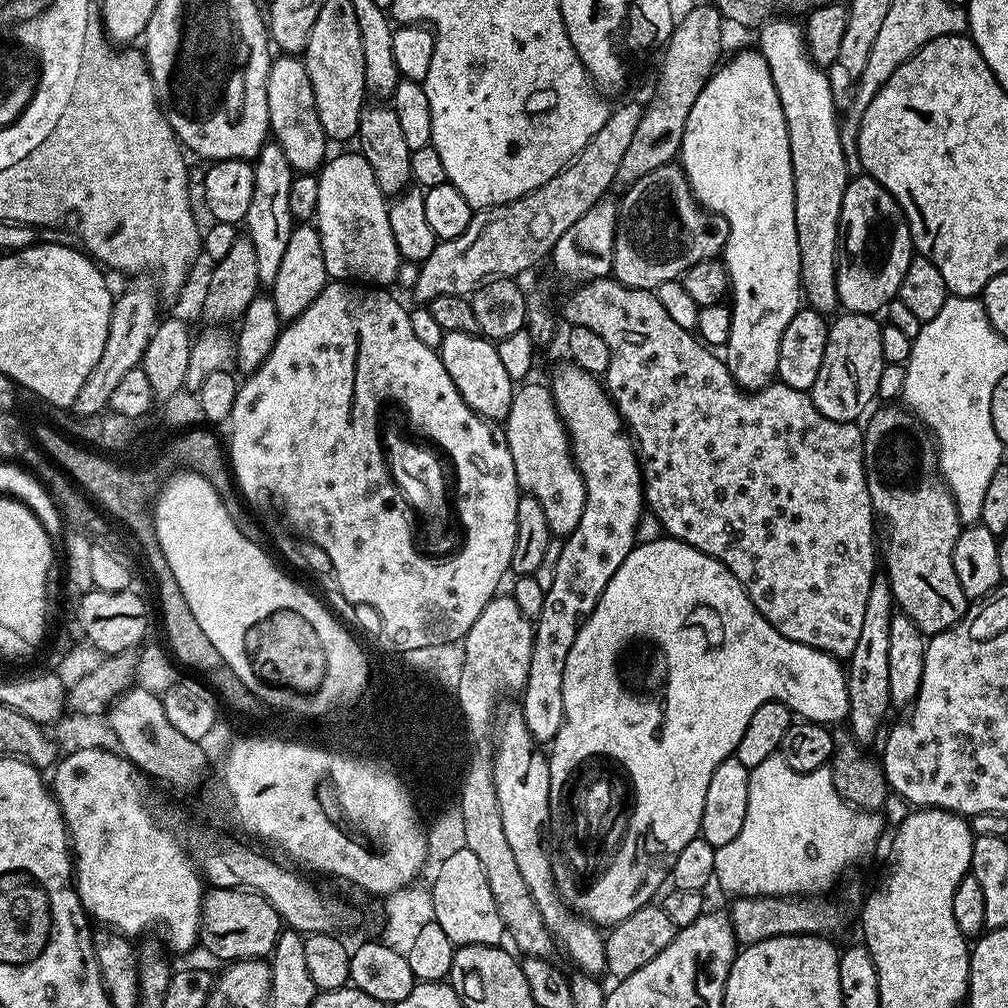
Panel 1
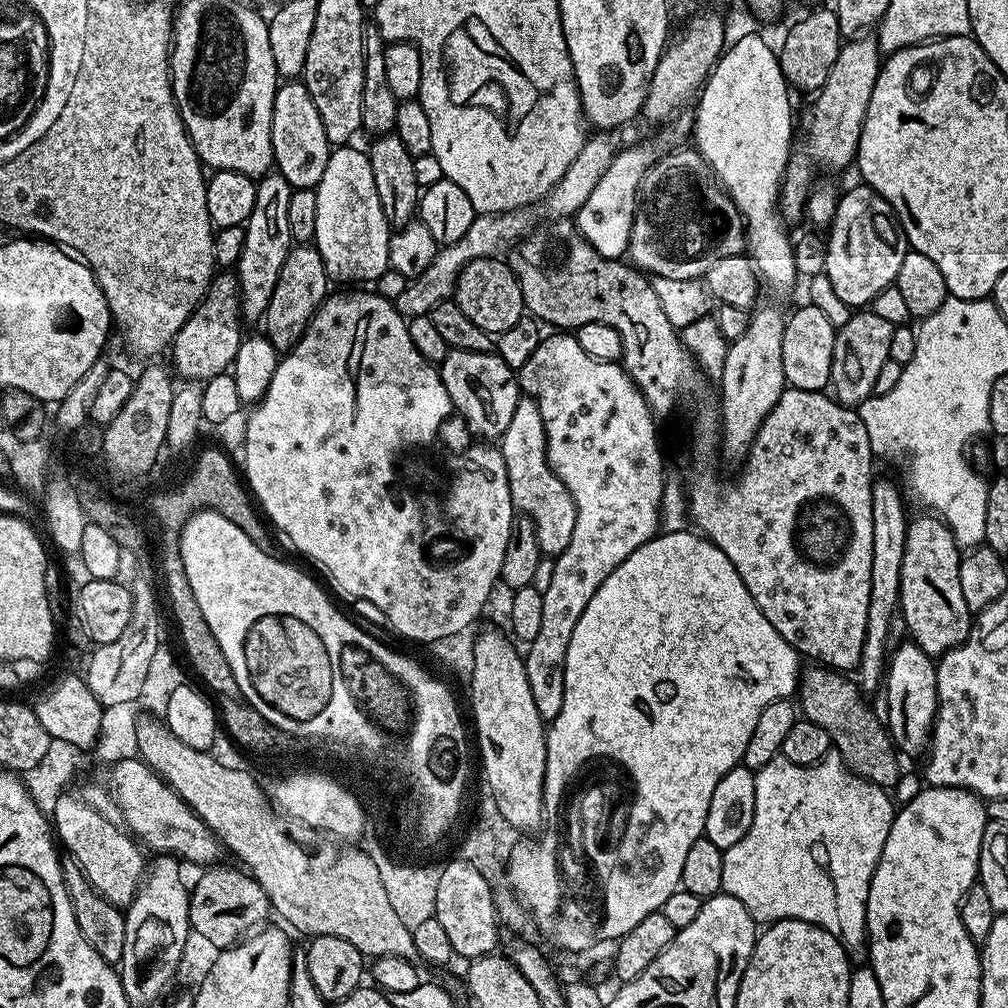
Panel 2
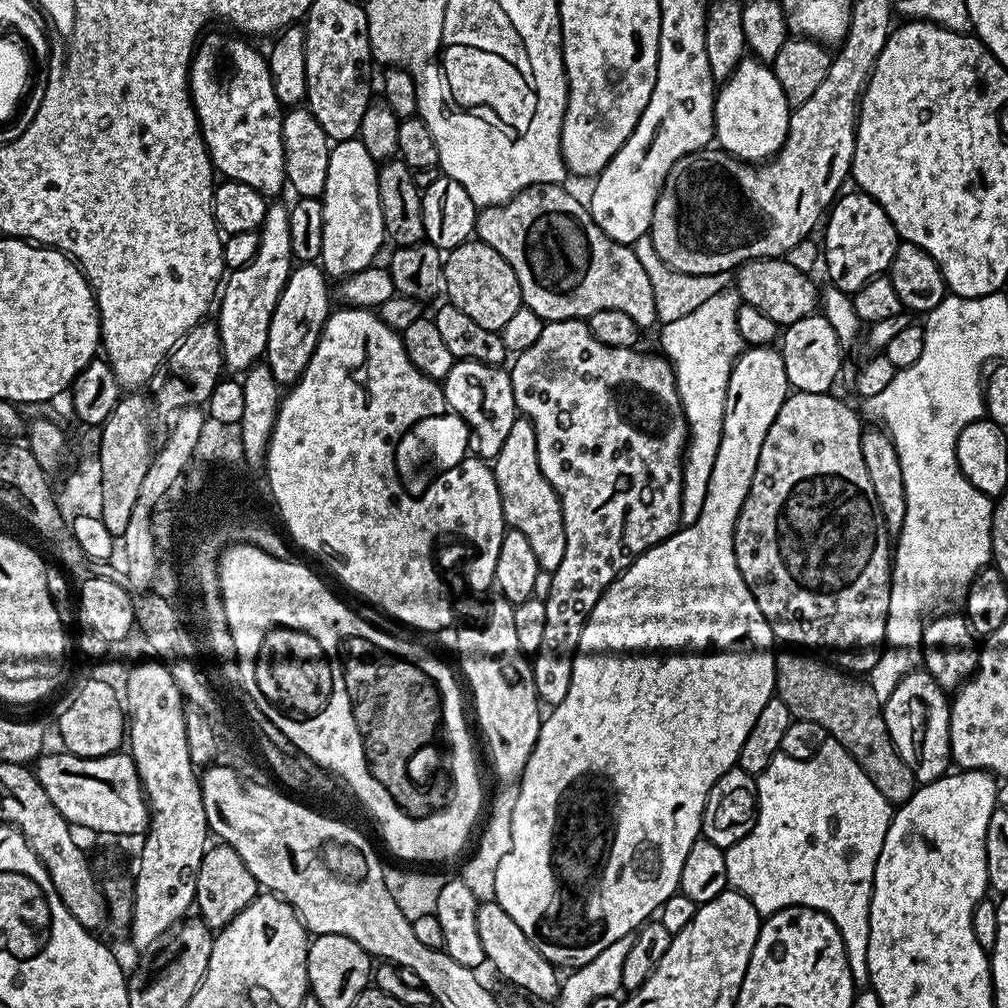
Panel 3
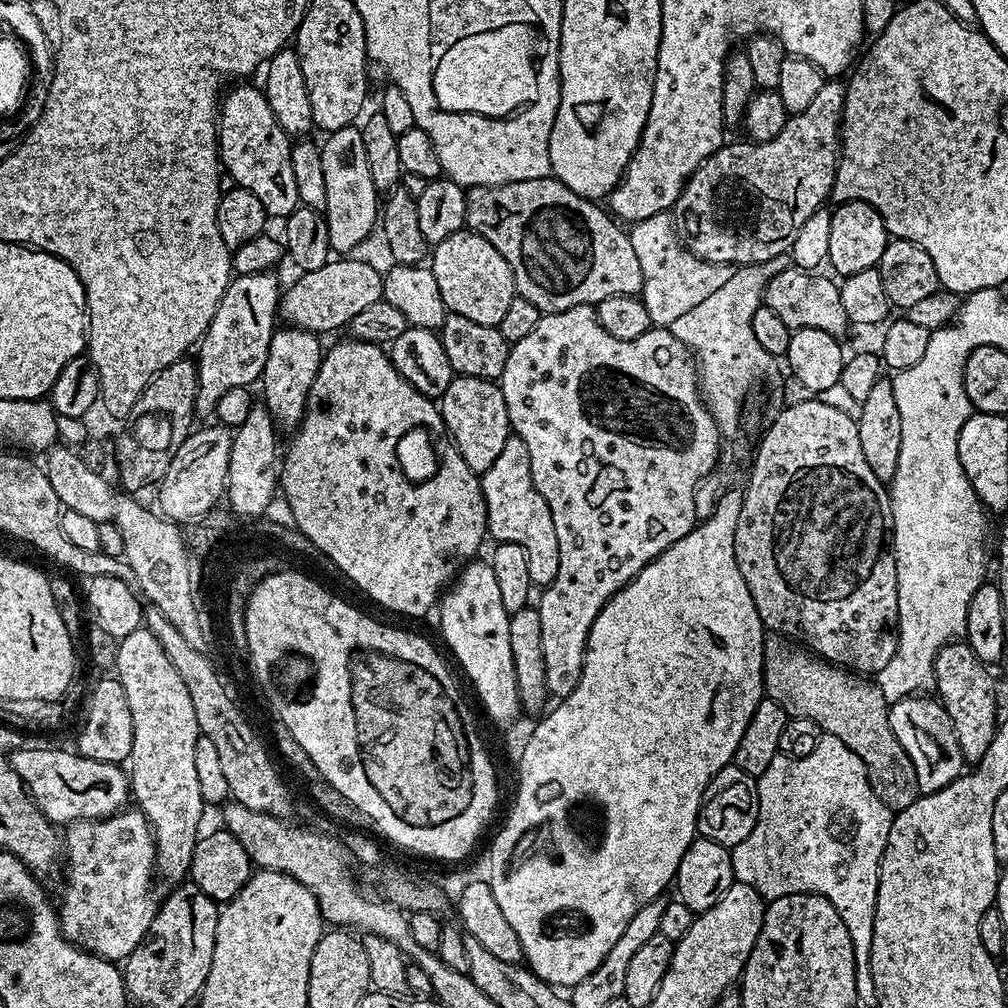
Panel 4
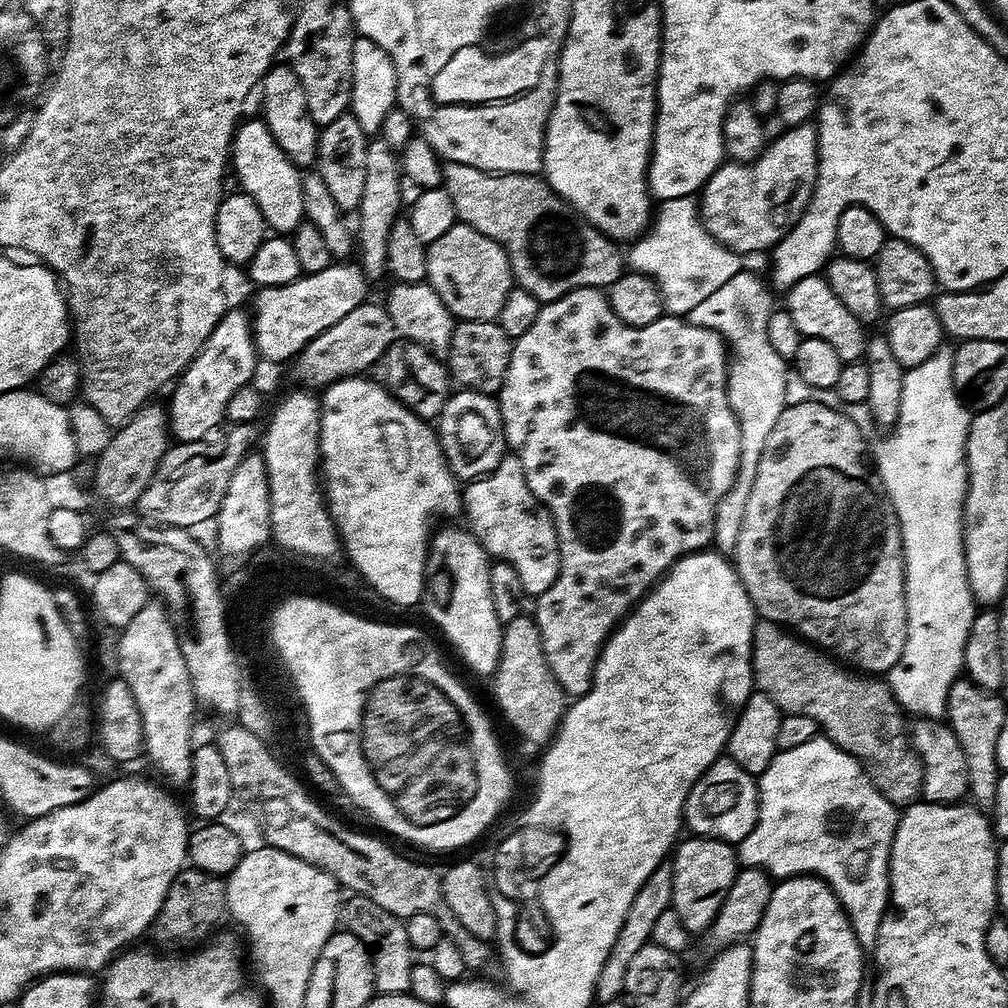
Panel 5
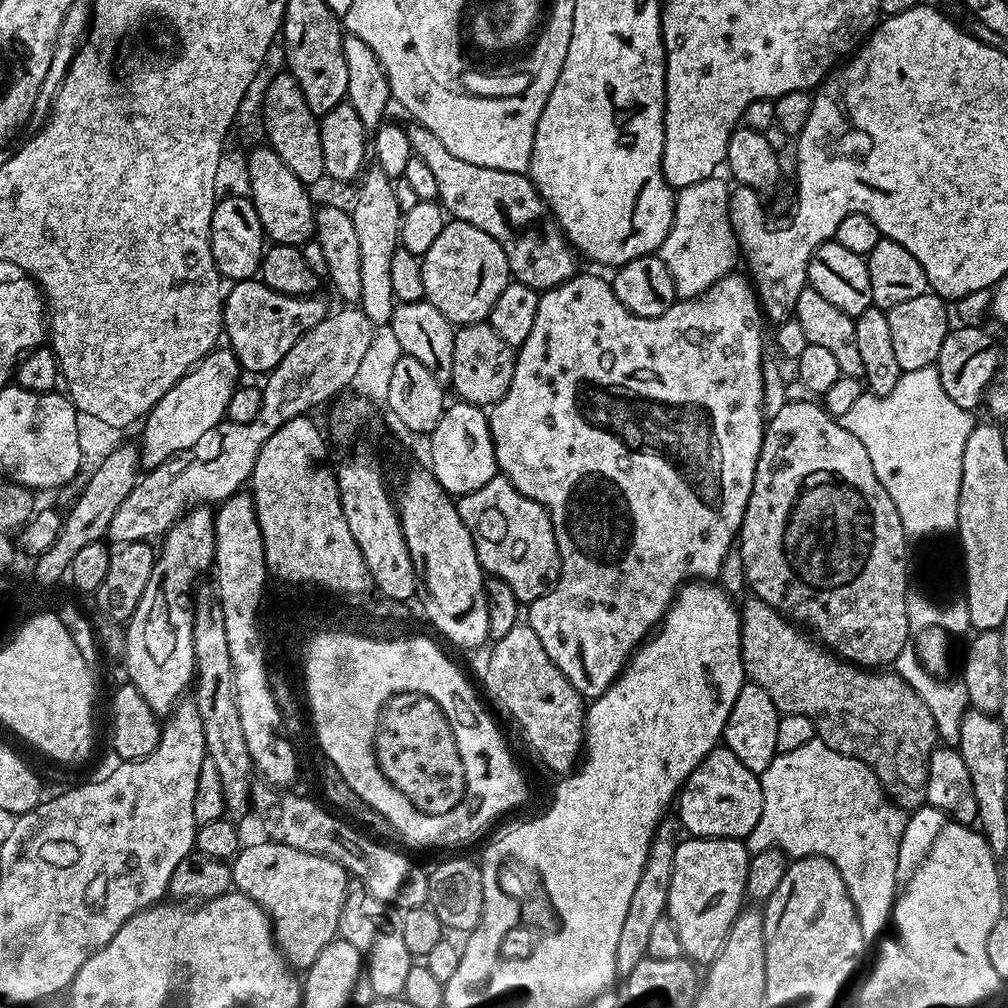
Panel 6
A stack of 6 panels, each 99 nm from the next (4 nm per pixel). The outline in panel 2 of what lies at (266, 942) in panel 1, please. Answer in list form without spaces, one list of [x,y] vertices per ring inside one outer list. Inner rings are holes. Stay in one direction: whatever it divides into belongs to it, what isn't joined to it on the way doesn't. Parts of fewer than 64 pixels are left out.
[[[222,865],[207,867],[198,882],[193,883],[188,906],[189,927],[216,950],[232,947],[248,931],[265,923],[266,916],[271,913],[269,896],[256,879],[239,867]]]

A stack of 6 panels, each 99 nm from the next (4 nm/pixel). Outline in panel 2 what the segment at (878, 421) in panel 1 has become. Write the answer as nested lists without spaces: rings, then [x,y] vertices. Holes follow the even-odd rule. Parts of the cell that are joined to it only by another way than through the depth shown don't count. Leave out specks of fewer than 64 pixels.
[[[935,514],[914,515],[908,521],[908,537],[906,538],[905,554],[902,557],[901,588],[899,615],[903,627],[910,637],[911,643],[917,644],[926,654],[939,658],[952,648],[958,647],[970,634],[974,614],[966,606],[966,598],[962,595],[962,582],[958,582],[958,570],[962,549],[956,543],[954,534],[947,524]]]

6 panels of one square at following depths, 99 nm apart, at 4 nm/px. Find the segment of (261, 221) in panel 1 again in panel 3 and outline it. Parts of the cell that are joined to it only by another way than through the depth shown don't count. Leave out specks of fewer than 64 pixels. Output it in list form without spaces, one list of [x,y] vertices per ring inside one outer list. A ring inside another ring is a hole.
[[[280,202],[269,203],[264,221],[260,223],[258,254],[254,254],[254,258],[250,258],[246,266],[231,269],[222,284],[222,295],[218,300],[218,308],[220,304],[218,327],[224,366],[232,374],[247,372],[263,357],[266,338],[270,334],[270,318],[274,314],[274,306],[294,267],[294,257],[290,250],[289,205],[276,203]]]

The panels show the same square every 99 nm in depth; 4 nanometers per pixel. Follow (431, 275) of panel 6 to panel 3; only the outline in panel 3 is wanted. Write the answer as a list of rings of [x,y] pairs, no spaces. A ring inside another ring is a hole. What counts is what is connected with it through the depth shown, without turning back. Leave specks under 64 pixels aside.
[[[478,238],[460,244],[443,257],[442,288],[445,293],[448,291],[447,303],[458,306],[458,310],[463,310],[472,321],[478,322],[478,326],[498,333],[522,306],[518,278],[514,278],[510,262]]]

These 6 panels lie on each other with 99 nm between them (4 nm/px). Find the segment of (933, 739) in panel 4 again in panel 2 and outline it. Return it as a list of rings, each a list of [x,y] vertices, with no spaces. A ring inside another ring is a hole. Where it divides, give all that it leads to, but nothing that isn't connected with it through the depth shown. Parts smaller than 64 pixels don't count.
[[[911,642],[897,643],[891,653],[886,668],[886,697],[889,704],[886,727],[892,743],[905,757],[916,756],[919,752],[921,755],[931,741],[932,722],[936,719],[936,666],[937,661],[928,656],[926,650]]]

